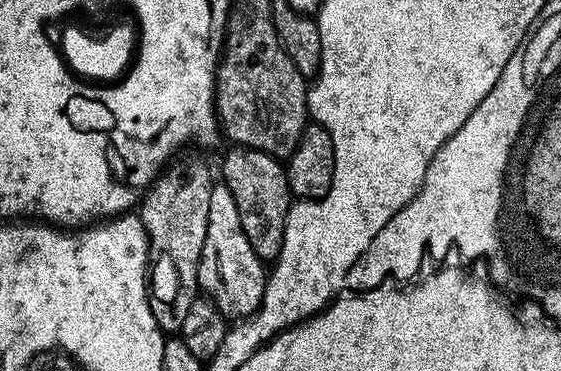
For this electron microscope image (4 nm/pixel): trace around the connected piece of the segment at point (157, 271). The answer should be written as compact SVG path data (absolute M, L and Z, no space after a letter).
M180 153L163 167L137 206L147 233L151 311L167 336L180 333L189 306L200 293L199 261L201 248L205 248L205 228L209 224L211 170L197 155L187 153Z

